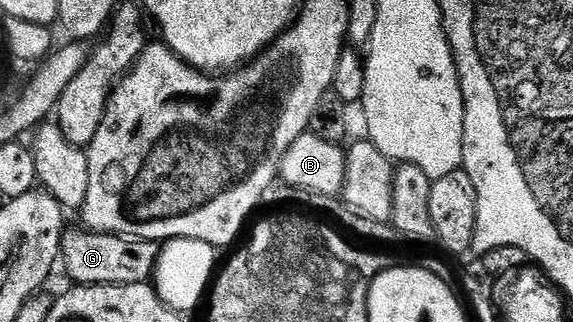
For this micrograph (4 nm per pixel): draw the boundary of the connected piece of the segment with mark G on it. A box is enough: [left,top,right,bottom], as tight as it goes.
[61,228,159,286]

